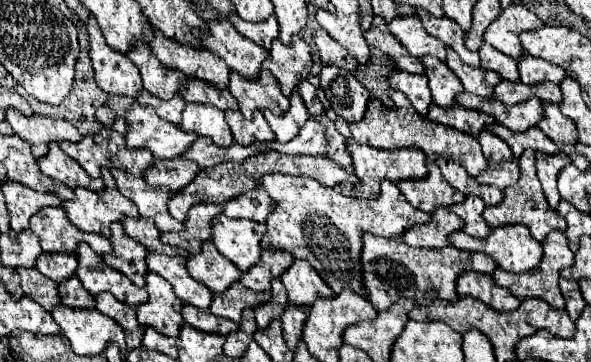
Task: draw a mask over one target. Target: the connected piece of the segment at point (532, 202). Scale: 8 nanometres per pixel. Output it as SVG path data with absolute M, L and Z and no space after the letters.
M526 149L522 153L522 157L518 159L518 167L520 167L520 179L516 185L512 185L510 189L504 189L504 199L502 203L494 205L494 207L486 207L484 209L484 219L490 227L502 227L506 223L522 223L530 229L532 237L536 241L544 241L544 237L558 229L558 231L564 231L566 229L566 221L554 211L550 209L544 193L542 193L542 187L540 187L540 181L536 177L536 167L534 167L534 151L532 149Z

